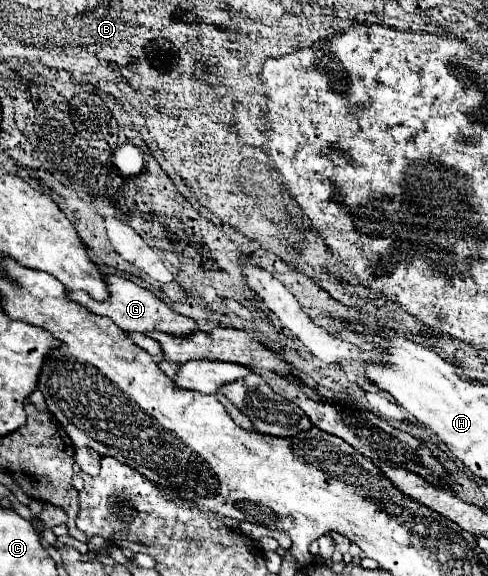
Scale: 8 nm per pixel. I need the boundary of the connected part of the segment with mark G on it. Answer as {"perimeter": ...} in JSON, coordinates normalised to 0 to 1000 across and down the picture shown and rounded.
{"perimeter":[[[221,476],[213,479],[213,490],[221,497],[225,514],[213,524],[197,524],[189,514],[180,514],[176,507],[139,507],[139,517],[168,528],[176,538],[201,545],[201,549],[217,549],[225,552],[242,569],[250,573],[279,573],[279,576],[311,576],[311,573],[328,573],[328,576],[348,576],[357,583],[381,583],[385,576],[402,573],[402,559],[357,542],[348,531],[340,531],[332,521],[324,521],[307,503],[279,497],[275,490],[250,483],[250,479],[234,479]]]}

